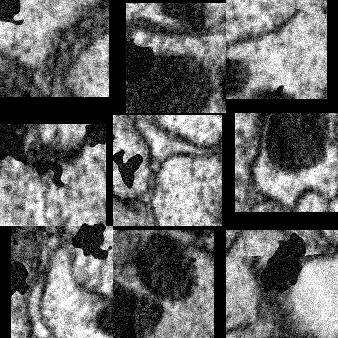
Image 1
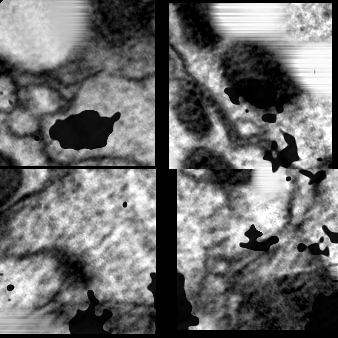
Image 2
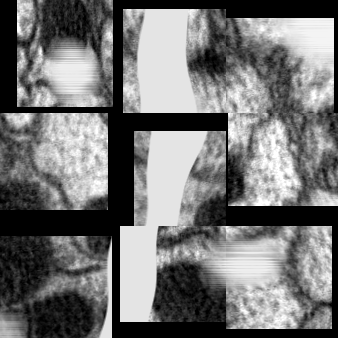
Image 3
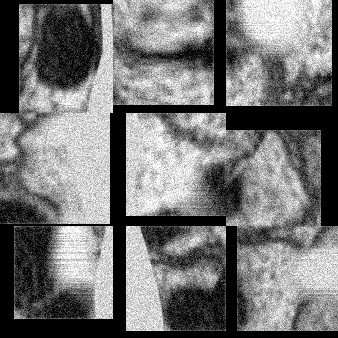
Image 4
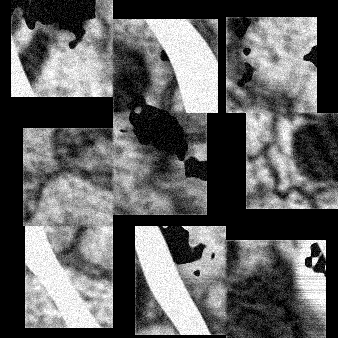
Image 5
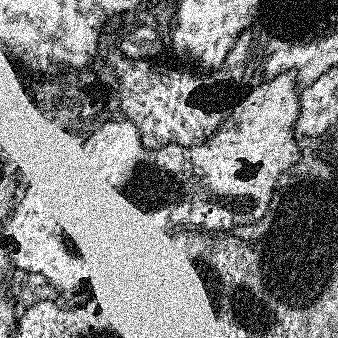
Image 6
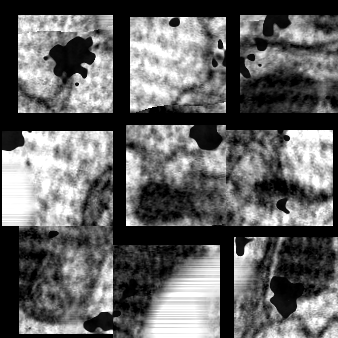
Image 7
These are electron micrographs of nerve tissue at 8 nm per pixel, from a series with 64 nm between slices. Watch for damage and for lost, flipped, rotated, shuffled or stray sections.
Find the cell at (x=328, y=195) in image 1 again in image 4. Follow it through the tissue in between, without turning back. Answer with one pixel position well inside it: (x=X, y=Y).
(x=59, y=69)

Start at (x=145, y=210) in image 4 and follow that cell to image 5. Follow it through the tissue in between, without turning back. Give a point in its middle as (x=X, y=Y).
(x=57, y=55)

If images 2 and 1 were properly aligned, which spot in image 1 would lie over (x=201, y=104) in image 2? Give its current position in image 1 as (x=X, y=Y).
(x=187, y=20)

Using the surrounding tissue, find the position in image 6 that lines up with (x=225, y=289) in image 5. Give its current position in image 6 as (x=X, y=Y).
(x=299, y=117)

